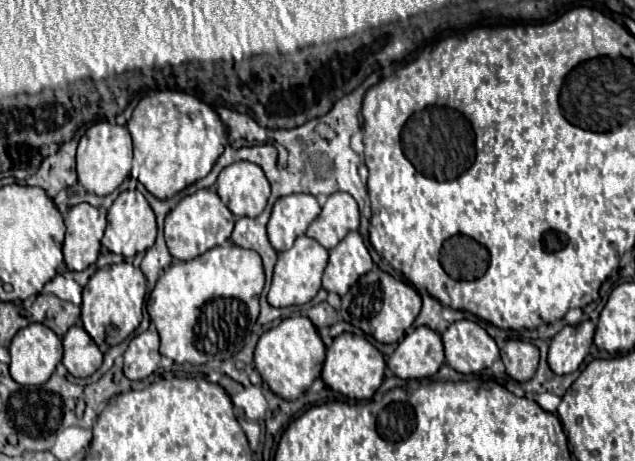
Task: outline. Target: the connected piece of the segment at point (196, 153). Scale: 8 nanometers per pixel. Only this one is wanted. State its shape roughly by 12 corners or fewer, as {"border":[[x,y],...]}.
{"border":[[185,92],[141,98],[137,180],[161,200],[207,176],[221,118]]}

